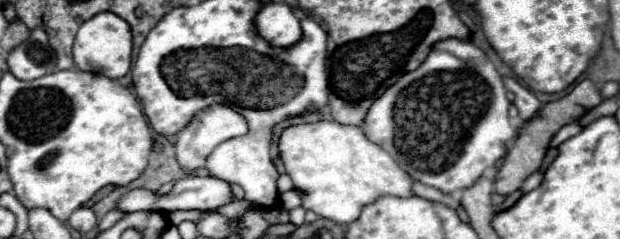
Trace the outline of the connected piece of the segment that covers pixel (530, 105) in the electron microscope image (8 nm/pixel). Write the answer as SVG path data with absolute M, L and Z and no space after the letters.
M504 79L504 85L506 85L508 91L514 93L514 105L518 107L518 113L520 113L522 121L532 119L532 117L538 113L538 109L542 107L540 101L536 99L536 95L534 95L532 91L528 91L526 87L522 87L522 85L520 85L518 81L514 81L514 79Z

